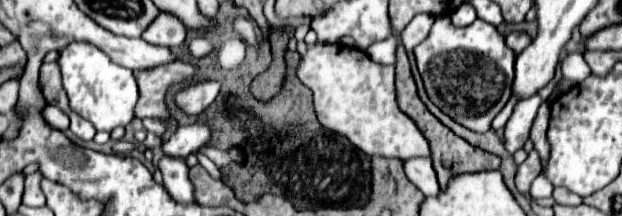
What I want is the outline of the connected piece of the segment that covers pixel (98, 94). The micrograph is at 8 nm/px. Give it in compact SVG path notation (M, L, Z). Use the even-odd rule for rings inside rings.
M70 42L60 54L62 84L70 100L70 110L94 124L96 130L112 132L116 126L126 126L134 118L138 102L138 84L134 72L114 64L100 48L86 42Z

